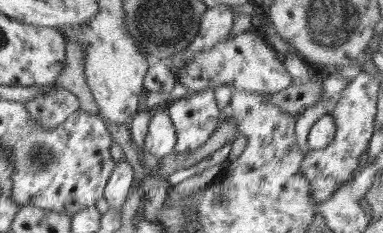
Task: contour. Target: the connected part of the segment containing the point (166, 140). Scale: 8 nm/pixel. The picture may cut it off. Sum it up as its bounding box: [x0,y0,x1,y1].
[144,109,177,158]

